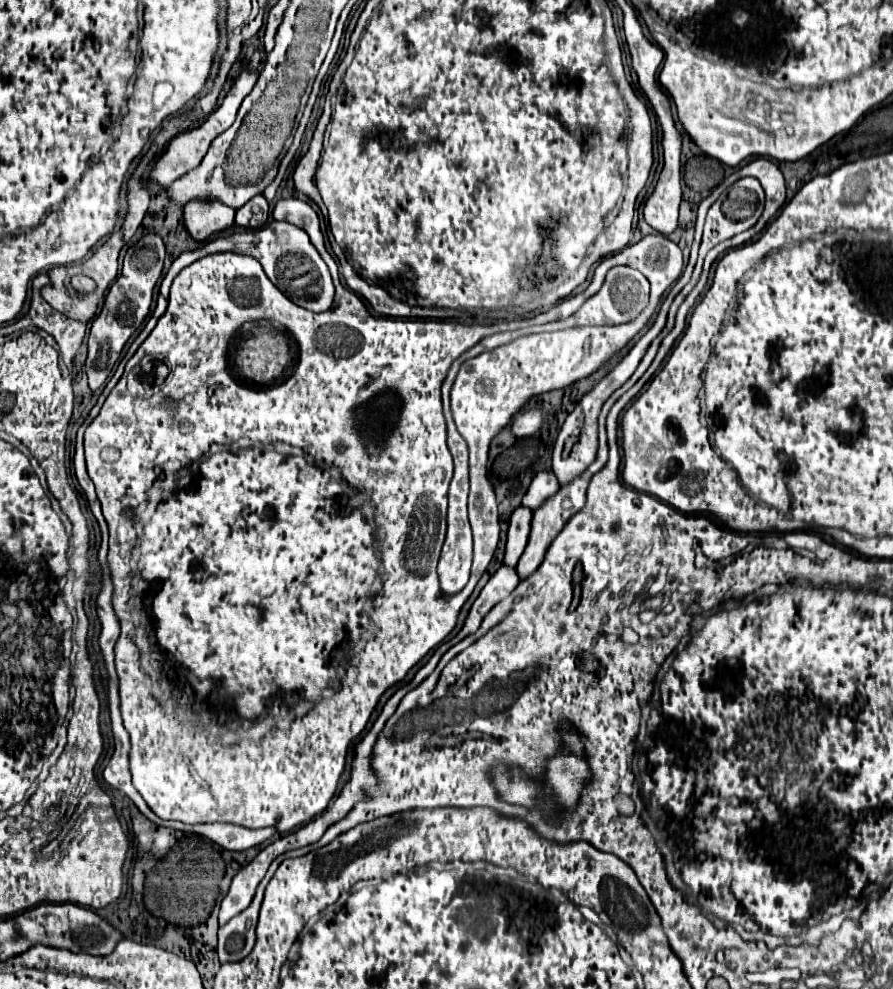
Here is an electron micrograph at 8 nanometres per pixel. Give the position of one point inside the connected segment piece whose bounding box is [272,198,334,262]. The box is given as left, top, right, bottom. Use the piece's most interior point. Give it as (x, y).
(292, 210)

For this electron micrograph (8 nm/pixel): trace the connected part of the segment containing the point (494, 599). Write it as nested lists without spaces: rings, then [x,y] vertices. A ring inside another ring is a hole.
[[[500,566],[492,574],[492,578],[488,580],[488,584],[482,588],[480,596],[474,600],[474,604],[470,608],[470,614],[466,616],[466,622],[464,622],[462,630],[450,642],[460,642],[468,634],[476,632],[478,626],[480,626],[480,622],[482,622],[482,618],[490,612],[490,608],[494,604],[498,604],[502,598],[506,598],[516,588],[518,582],[520,580],[518,580],[516,568],[512,568],[512,566]]]

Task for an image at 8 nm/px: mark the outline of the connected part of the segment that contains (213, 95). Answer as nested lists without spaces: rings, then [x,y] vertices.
[[[214,84],[214,88],[212,88],[212,92],[210,94],[206,94],[204,98],[200,98],[198,100],[198,108],[203,110],[202,114],[209,115],[217,107],[218,96],[221,92],[222,88],[218,88],[218,84]]]

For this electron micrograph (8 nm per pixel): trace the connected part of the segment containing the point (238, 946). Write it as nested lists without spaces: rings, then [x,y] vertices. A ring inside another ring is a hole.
[[[244,916],[244,920],[236,918],[230,920],[230,924],[222,926],[218,930],[218,956],[220,956],[220,964],[226,962],[240,962],[244,960],[252,948],[254,948],[254,930],[246,930],[238,924],[246,924],[246,920],[250,922],[250,918]],[[236,928],[236,930],[234,930]]]

